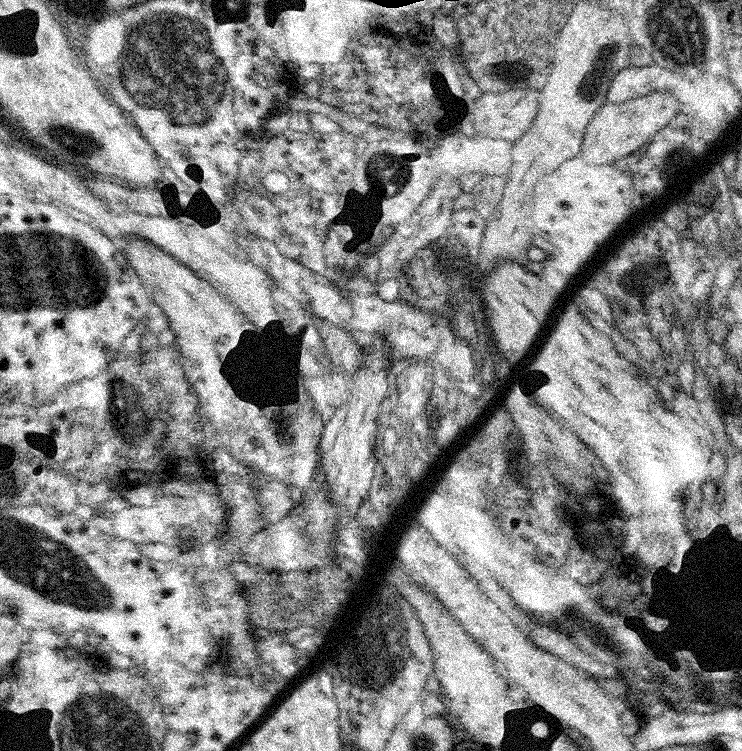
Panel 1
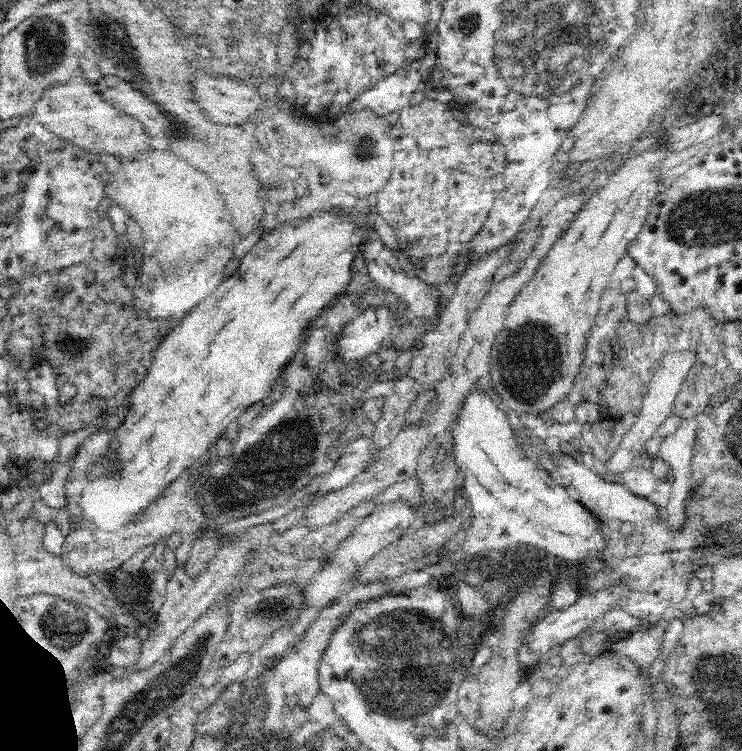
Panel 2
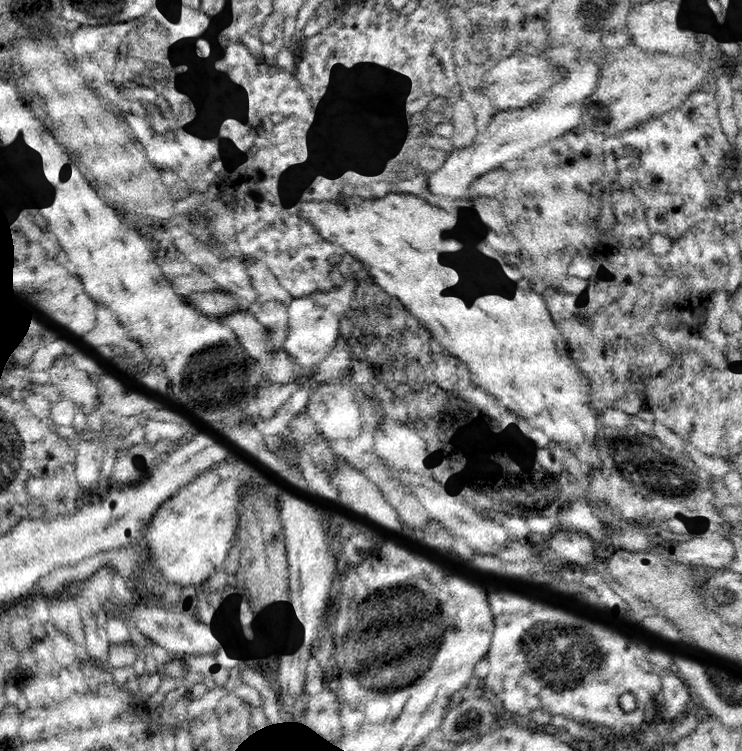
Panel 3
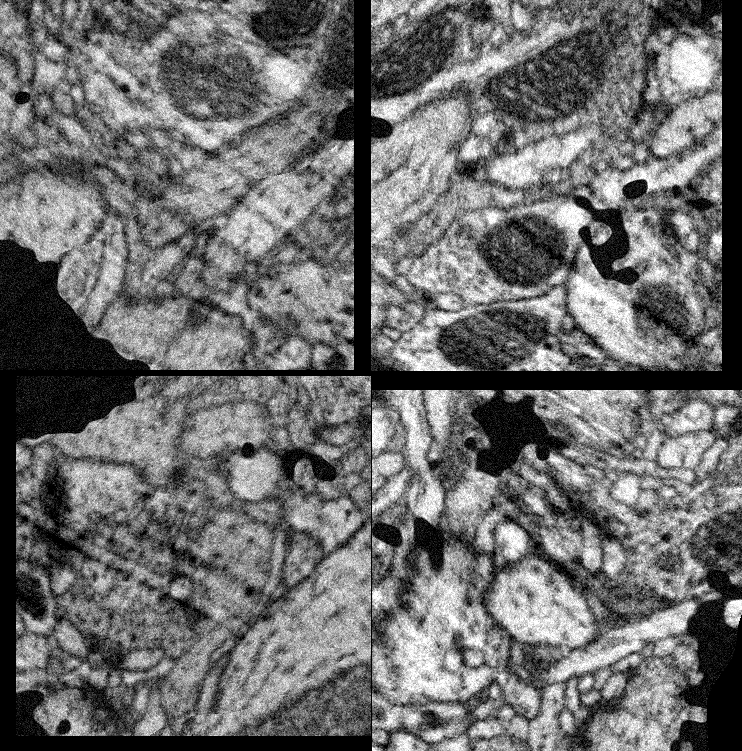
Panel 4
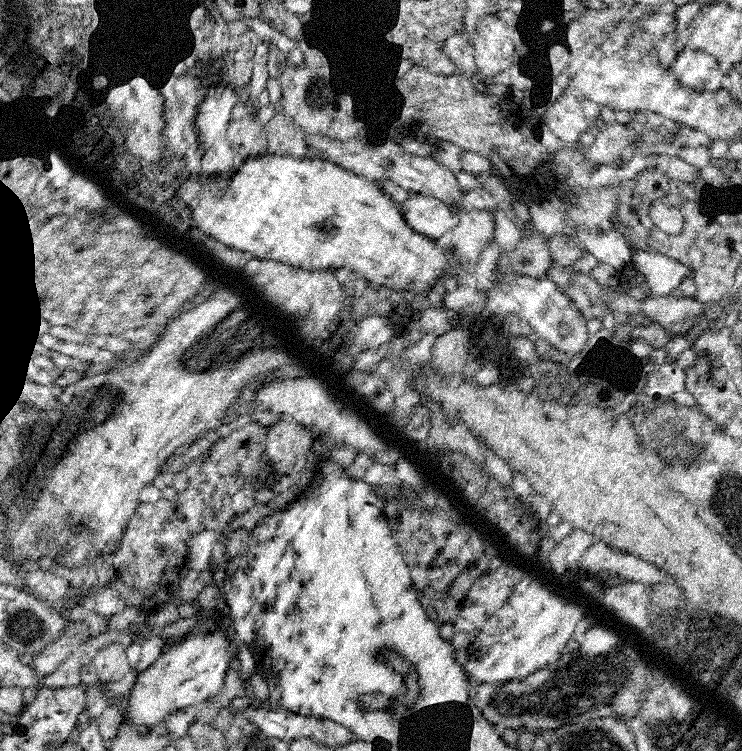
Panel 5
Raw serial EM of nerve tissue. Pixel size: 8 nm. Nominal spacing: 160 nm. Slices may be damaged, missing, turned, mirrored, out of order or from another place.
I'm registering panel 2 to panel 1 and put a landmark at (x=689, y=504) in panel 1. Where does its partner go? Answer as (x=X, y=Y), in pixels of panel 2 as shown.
(x=87, y=557)

